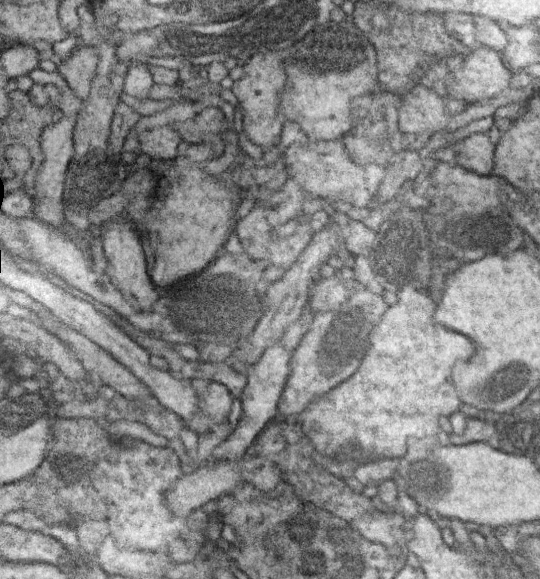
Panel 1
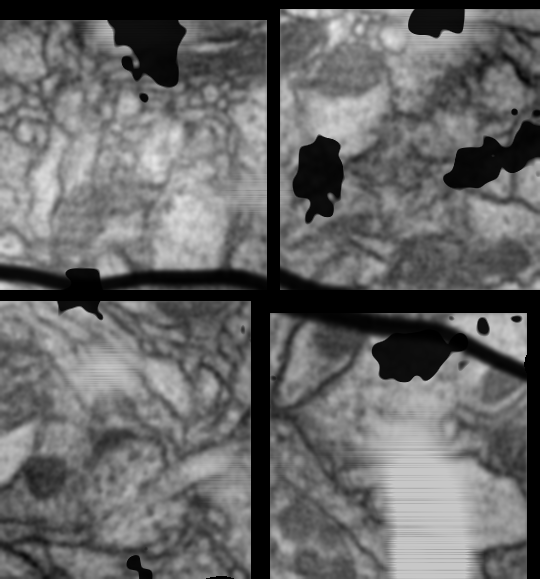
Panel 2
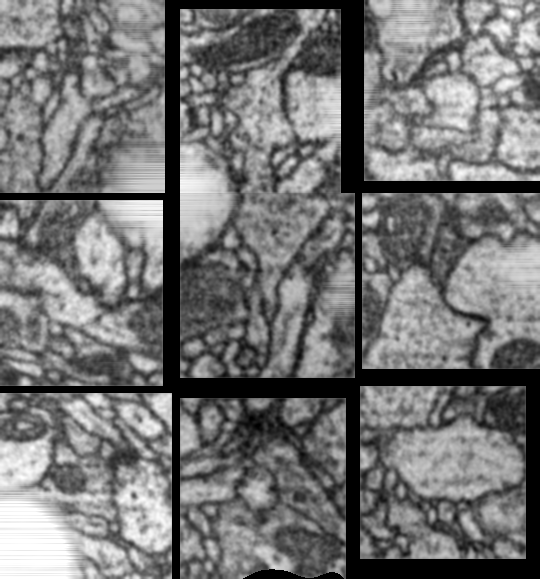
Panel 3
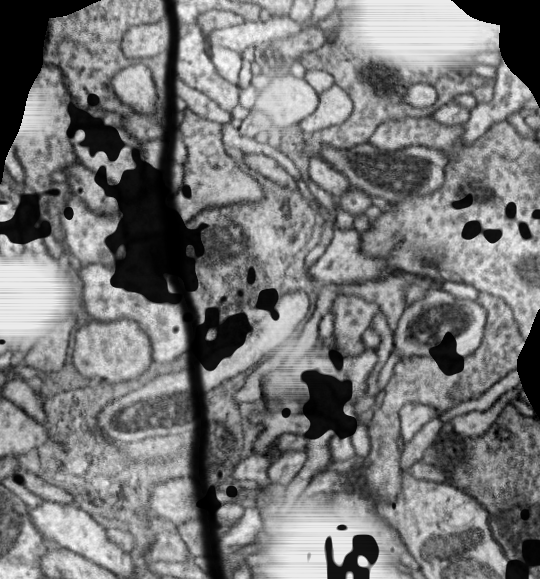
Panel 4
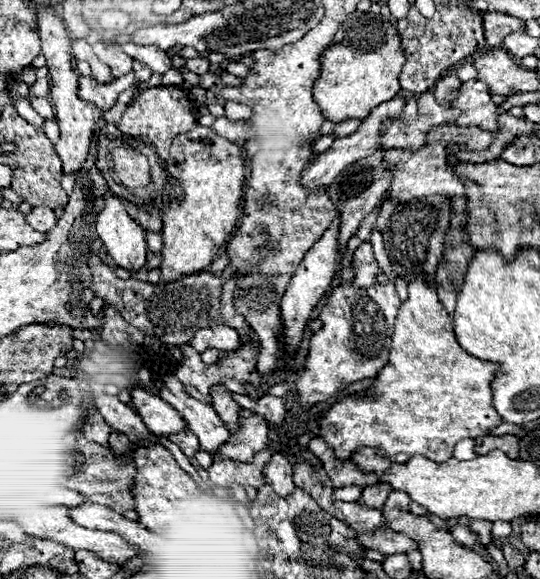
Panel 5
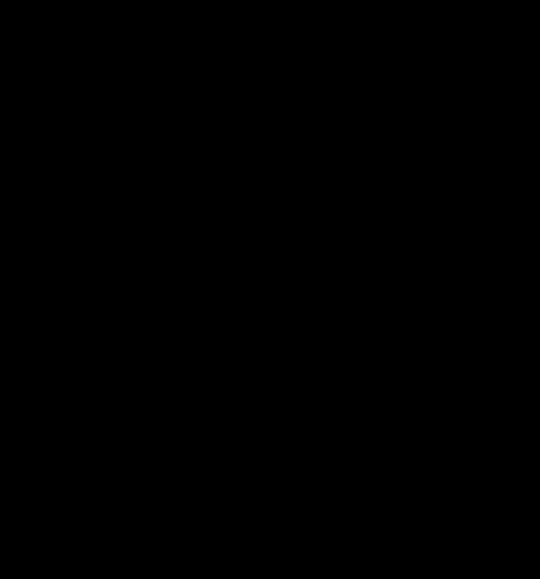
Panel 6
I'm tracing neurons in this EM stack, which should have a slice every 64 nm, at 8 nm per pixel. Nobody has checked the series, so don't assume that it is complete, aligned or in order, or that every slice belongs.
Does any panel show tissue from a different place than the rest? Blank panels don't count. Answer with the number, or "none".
4

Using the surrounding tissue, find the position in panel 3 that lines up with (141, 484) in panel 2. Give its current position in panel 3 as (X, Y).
(149, 495)

